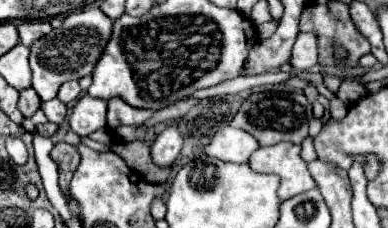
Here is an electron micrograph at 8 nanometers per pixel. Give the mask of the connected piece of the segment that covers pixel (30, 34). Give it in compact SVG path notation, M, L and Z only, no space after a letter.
M35 20L35 22L19 22L17 30L19 30L21 44L29 46L29 44L33 44L33 40L39 40L41 36L47 36L53 28L45 20Z

